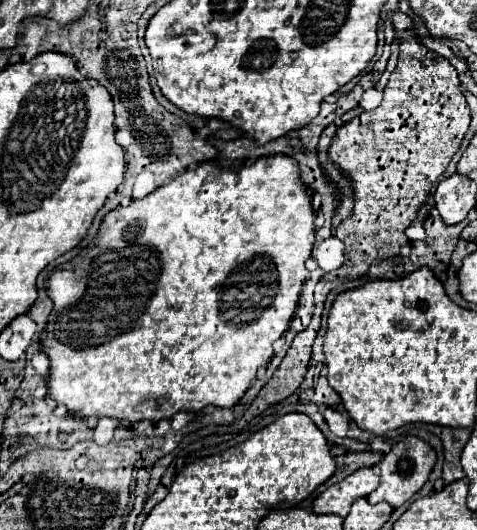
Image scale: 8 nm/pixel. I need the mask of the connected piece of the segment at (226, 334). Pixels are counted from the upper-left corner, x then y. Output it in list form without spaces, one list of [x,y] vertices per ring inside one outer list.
[[[268,155],[260,157],[252,165],[242,167],[238,173],[232,169],[222,169],[214,161],[202,163],[198,169],[186,171],[170,183],[158,187],[148,197],[132,201],[128,207],[110,211],[100,225],[96,245],[82,249],[74,261],[66,263],[48,279],[48,297],[52,299],[54,309],[48,317],[44,341],[40,341],[42,351],[50,359],[48,397],[80,417],[112,417],[124,427],[134,427],[144,419],[156,425],[162,419],[172,419],[178,411],[202,411],[208,405],[236,405],[256,379],[258,369],[266,367],[272,359],[272,343],[288,329],[302,285],[306,281],[308,271],[304,263],[312,255],[314,245],[314,209],[306,193],[308,189],[300,181],[298,161],[288,155]]]

